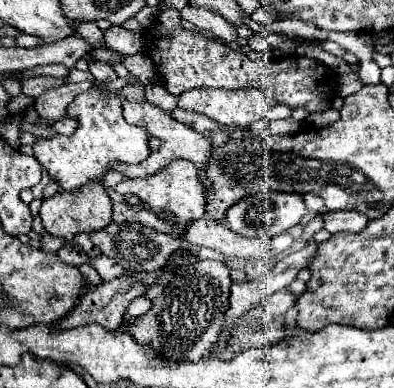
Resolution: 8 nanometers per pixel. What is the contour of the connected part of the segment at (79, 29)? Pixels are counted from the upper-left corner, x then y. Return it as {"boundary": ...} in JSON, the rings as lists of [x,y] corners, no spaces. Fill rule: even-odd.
{"boundary":[[[82,22],[82,24],[78,24],[78,26],[76,26],[76,34],[78,34],[80,38],[84,38],[92,50],[106,48],[102,30],[100,30],[94,22]]]}

